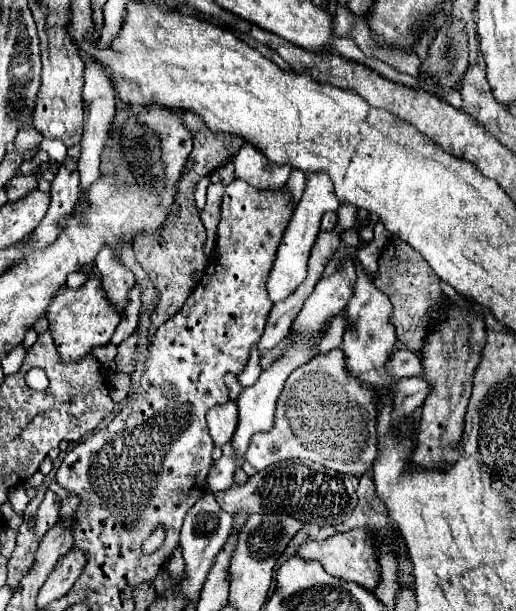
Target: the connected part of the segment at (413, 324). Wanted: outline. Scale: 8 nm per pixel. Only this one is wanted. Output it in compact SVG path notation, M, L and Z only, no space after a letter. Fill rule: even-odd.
M394 237L380 253L378 259L380 271L378 277L374 279L374 283L378 285L378 289L382 289L384 293L388 291L388 297L394 305L392 311L392 323L396 327L396 335L398 339L414 353L420 353L420 347L424 343L426 331L432 325L430 317L428 317L428 309L432 305L436 305L444 293L440 289L440 279L436 277L436 273L430 269L430 265L424 261L424 257L420 257L420 253L416 253L408 243L400 241L398 237Z

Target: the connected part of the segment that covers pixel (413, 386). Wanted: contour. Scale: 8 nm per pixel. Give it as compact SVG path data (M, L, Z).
M422 375L400 379L400 383L396 385L396 397L394 397L394 421L422 407L430 389L432 385Z

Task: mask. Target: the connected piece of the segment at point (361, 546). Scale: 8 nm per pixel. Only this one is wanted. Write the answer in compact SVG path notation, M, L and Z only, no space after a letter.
M352 529L344 533L336 533L322 541L306 541L298 547L298 557L304 561L320 561L326 573L332 577L340 577L342 581L354 581L362 585L364 589L374 589L378 583L378 561L376 561L376 549L372 547L370 535L366 529Z

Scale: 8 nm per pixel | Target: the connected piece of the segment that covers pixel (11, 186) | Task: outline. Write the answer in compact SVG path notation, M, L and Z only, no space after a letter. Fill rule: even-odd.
M18 173L16 177L10 179L10 183L6 187L6 195L8 195L8 201L14 203L14 201L26 197L34 189L38 189L36 177L34 175L22 175L22 173Z

